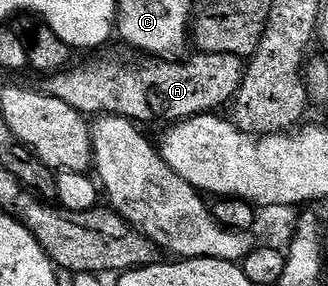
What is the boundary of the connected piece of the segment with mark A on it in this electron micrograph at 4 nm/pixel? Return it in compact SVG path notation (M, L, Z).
M194 54L185 60L153 56L94 58L83 66L74 64L50 74L45 79L44 90L84 115L116 114L120 118L129 118L135 124L148 121L150 110L158 117L170 118L169 121L175 123L194 118L197 114L221 111L221 106L229 107L238 95L247 63L231 54Z

